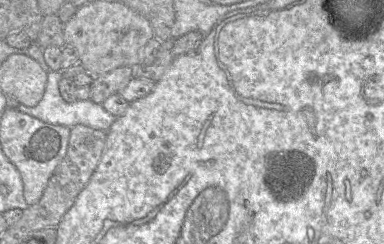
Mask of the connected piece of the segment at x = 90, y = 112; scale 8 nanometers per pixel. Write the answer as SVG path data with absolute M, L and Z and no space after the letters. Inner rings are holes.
M48 71L45 92L40 102L34 107L20 104L17 109L46 123L68 128L81 124L107 132L116 117L90 99L66 102L59 91L61 78L59 71Z

